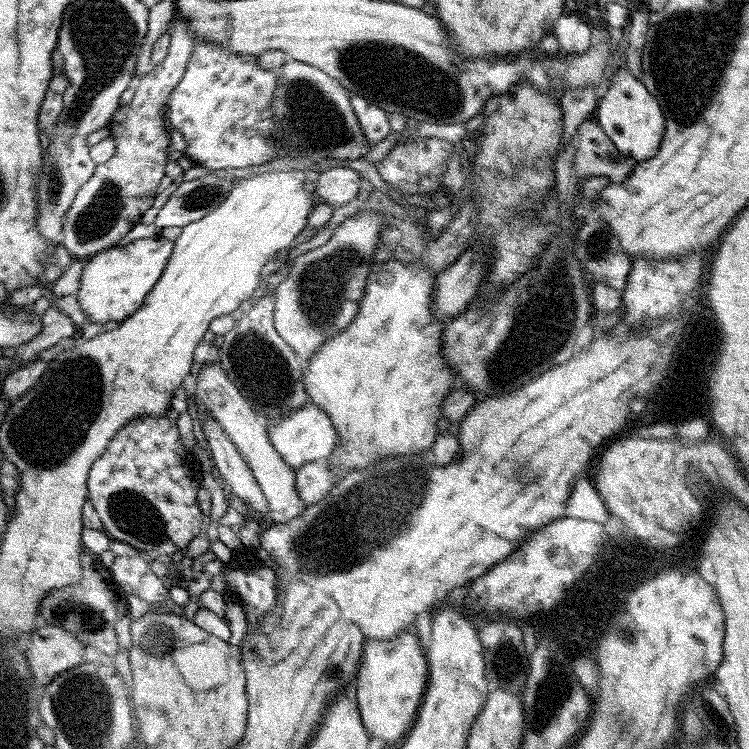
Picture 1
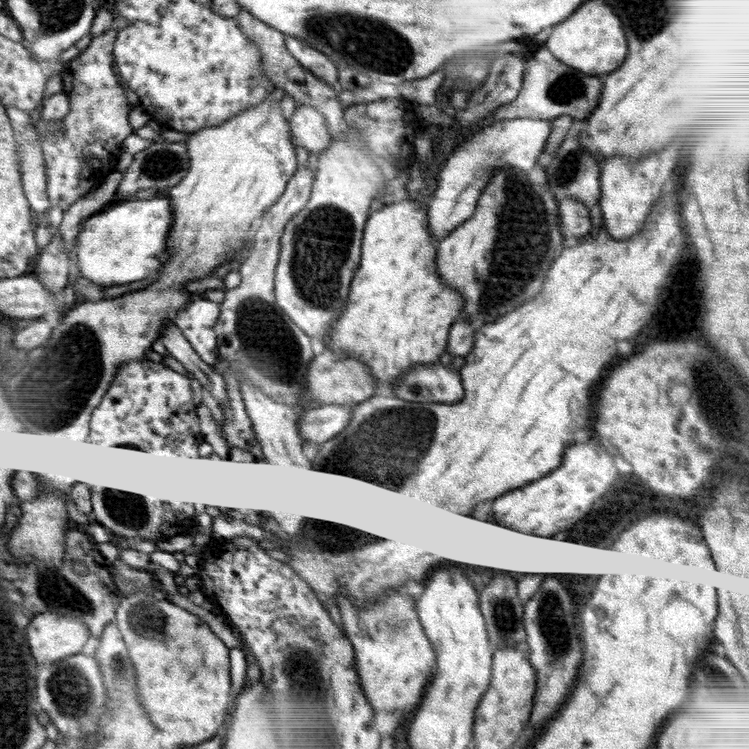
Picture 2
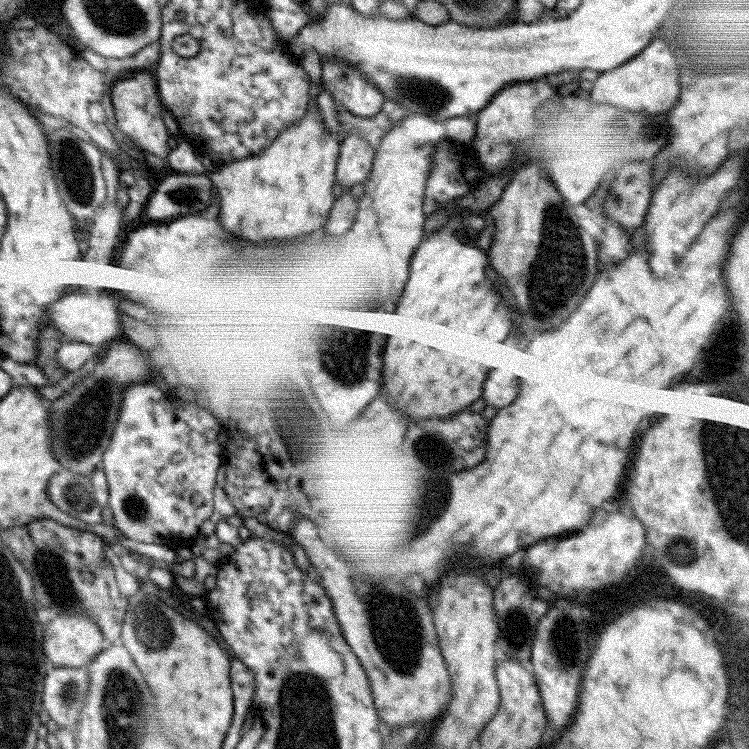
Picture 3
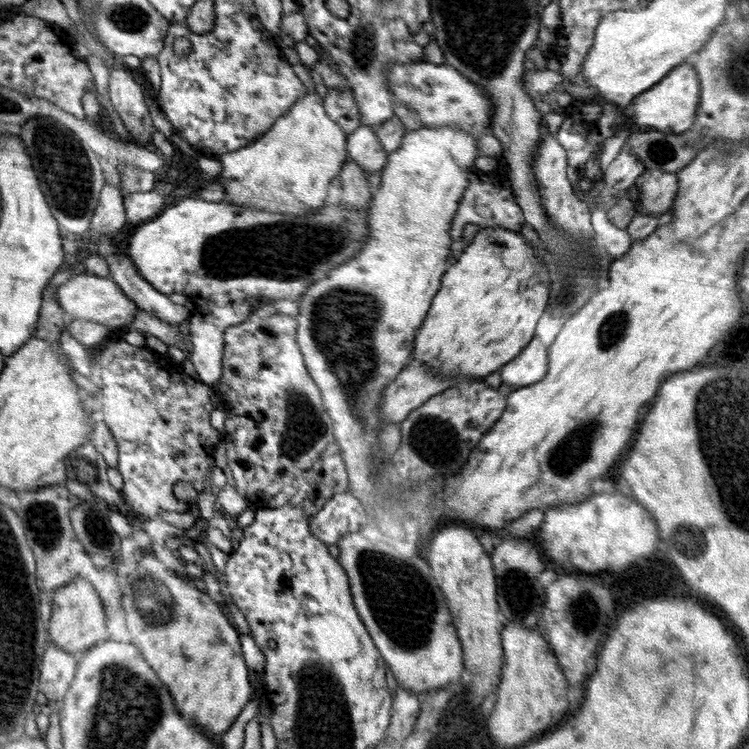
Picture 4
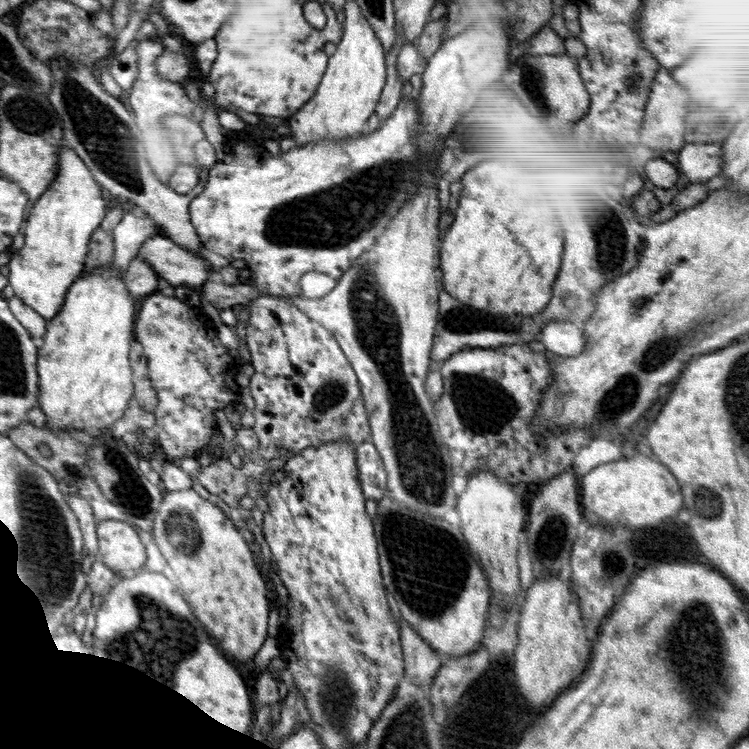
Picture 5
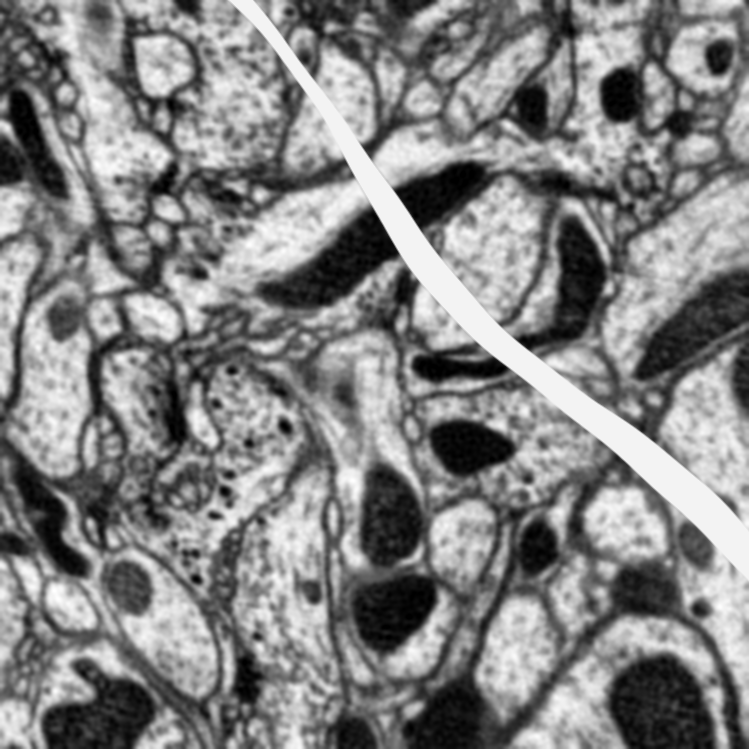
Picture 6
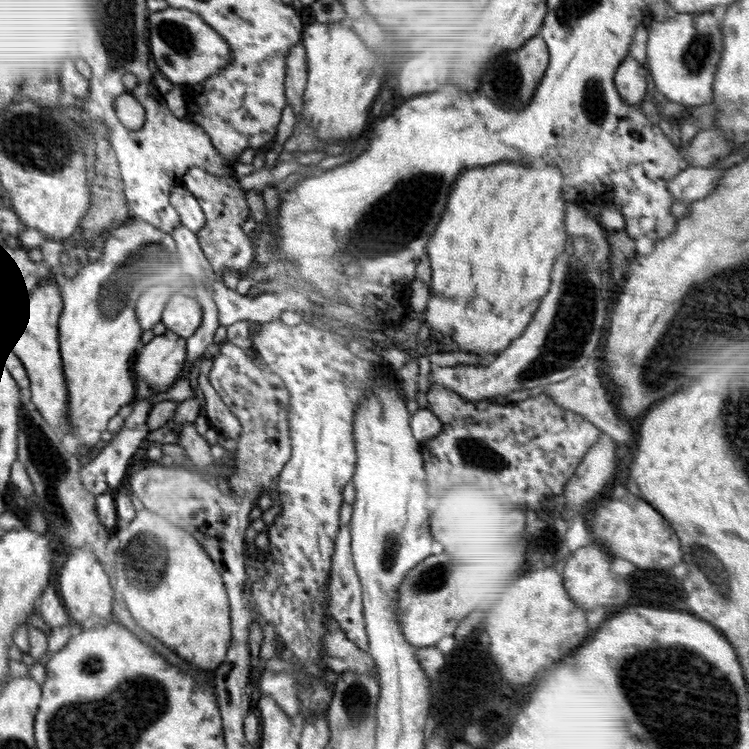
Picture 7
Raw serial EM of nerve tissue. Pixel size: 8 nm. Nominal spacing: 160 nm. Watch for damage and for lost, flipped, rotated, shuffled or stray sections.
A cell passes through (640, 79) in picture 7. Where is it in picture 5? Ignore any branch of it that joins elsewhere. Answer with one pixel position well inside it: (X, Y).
(664, 129)

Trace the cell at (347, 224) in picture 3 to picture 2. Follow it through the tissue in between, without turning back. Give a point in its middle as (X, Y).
(260, 342)

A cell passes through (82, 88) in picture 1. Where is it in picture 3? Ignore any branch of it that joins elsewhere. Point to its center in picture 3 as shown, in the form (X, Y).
(113, 19)

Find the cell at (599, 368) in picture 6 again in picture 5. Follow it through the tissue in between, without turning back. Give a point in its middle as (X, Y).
(567, 339)

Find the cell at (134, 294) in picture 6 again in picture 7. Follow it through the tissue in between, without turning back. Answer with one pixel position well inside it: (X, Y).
(184, 316)

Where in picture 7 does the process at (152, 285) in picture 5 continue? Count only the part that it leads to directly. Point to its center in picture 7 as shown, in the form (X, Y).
(150, 307)

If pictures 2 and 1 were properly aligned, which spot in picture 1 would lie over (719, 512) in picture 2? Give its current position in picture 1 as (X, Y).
(730, 579)

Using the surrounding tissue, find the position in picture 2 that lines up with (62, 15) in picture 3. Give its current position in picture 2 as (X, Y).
(12, 5)

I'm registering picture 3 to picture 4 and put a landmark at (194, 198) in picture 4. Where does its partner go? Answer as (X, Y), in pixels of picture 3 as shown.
(209, 204)

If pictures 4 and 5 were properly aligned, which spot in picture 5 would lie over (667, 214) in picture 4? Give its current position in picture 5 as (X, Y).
(693, 203)

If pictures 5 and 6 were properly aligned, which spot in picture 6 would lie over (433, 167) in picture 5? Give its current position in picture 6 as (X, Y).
(421, 212)

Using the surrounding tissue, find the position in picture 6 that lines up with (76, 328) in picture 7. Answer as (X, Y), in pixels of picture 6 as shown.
(37, 325)

